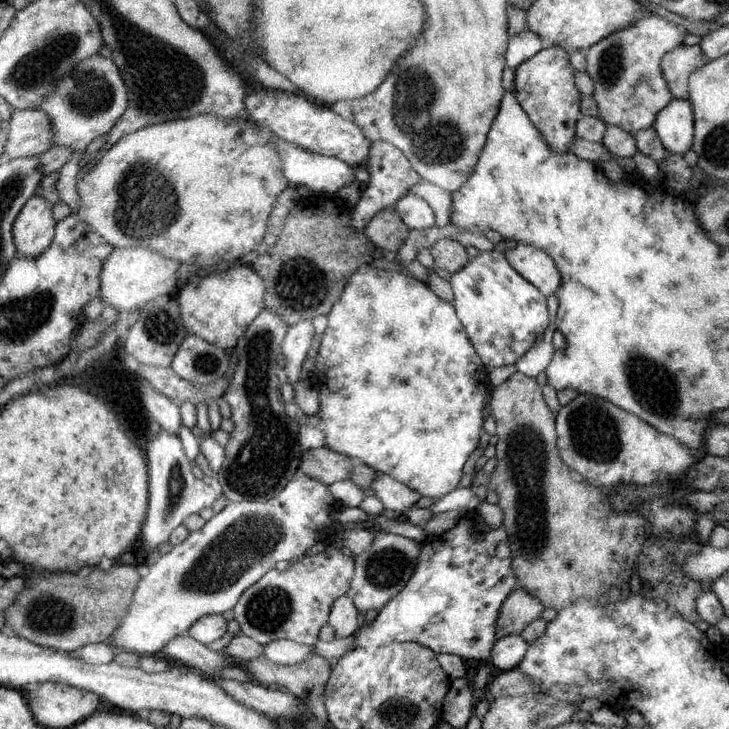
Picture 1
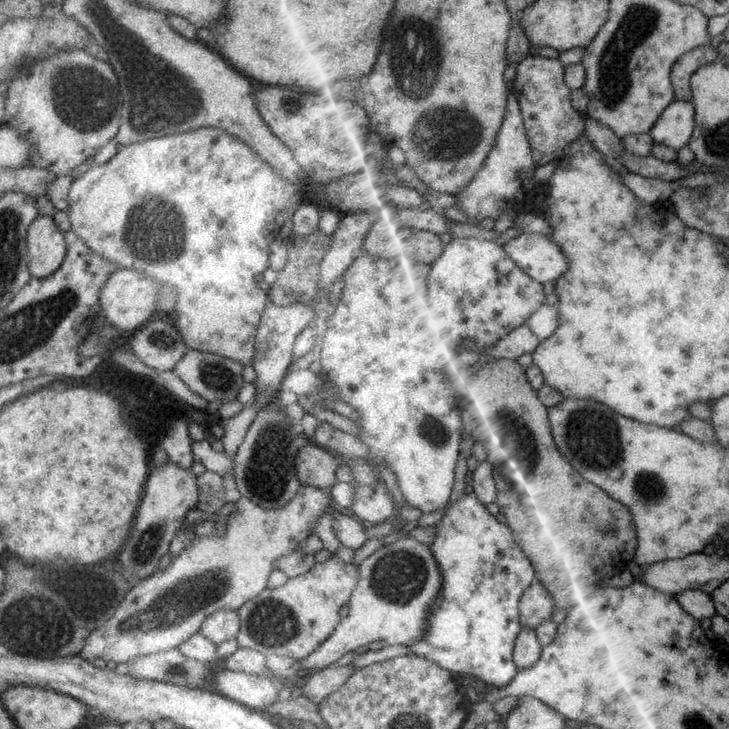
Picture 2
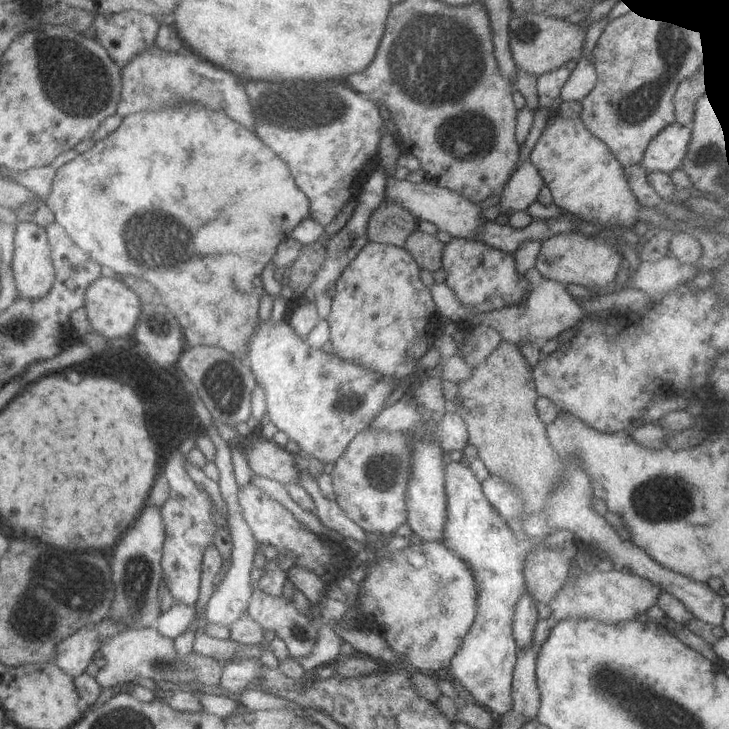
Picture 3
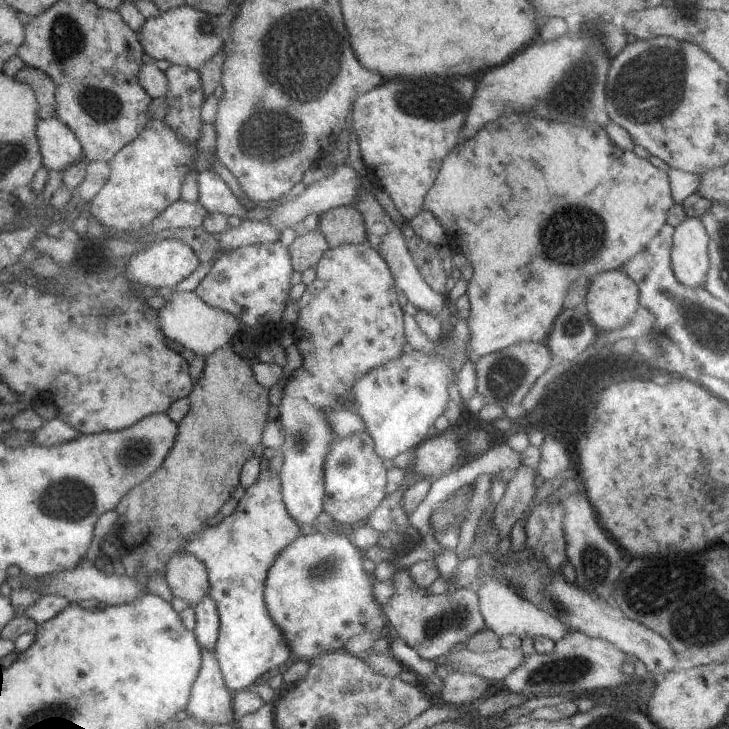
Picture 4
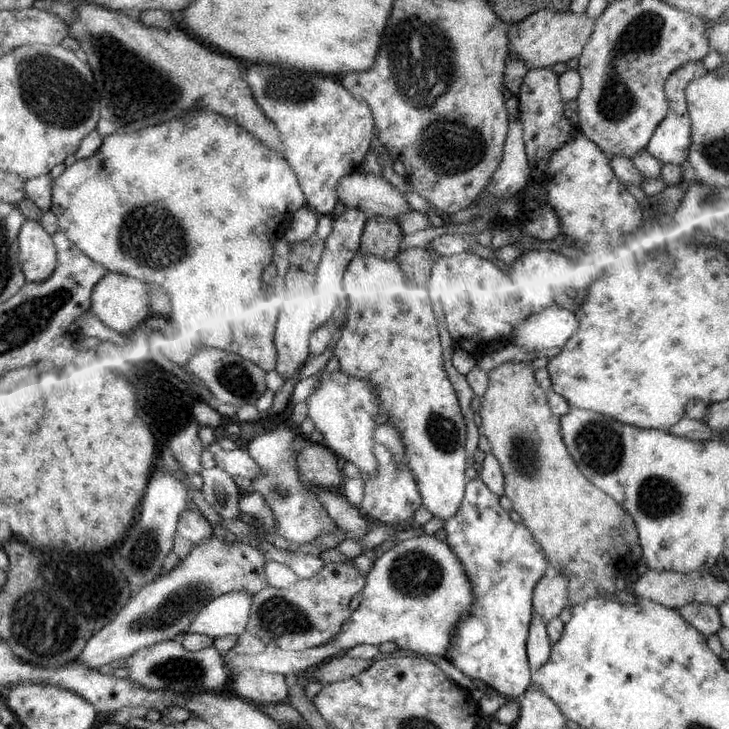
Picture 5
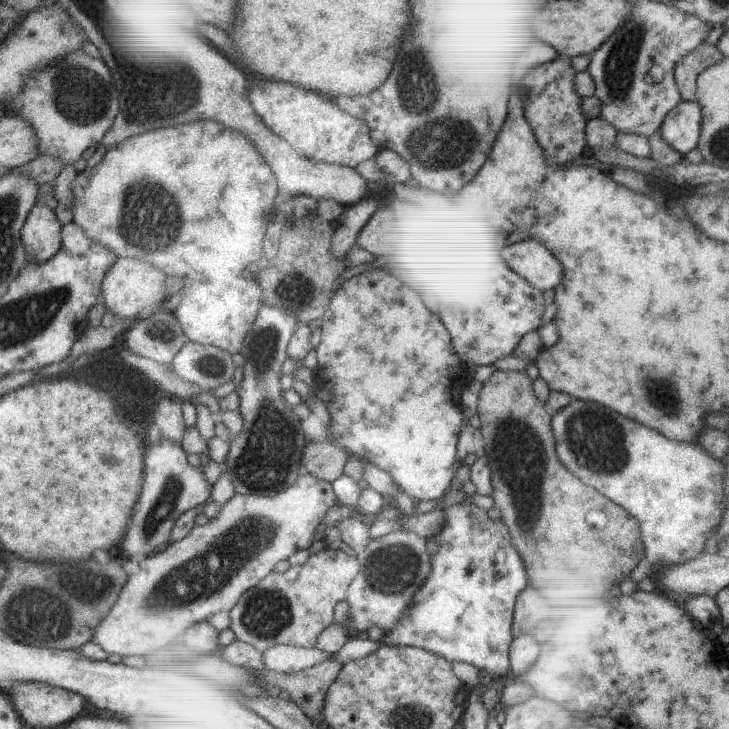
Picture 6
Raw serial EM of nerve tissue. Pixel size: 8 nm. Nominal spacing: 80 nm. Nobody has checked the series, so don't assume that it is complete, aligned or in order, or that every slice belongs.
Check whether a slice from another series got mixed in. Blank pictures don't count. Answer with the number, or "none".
none

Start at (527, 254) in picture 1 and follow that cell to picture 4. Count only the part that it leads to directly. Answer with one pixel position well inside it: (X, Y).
(167, 263)

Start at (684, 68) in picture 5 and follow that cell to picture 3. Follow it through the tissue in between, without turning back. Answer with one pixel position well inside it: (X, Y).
(685, 96)

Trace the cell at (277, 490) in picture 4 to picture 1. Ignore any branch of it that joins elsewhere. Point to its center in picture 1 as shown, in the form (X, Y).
(451, 600)

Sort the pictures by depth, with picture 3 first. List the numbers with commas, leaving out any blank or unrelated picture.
3, 4, 5, 2, 6, 1

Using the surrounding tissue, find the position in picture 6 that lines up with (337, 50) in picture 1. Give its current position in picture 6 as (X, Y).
(341, 51)

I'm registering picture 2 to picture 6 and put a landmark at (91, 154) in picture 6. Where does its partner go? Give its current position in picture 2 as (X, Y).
(94, 161)

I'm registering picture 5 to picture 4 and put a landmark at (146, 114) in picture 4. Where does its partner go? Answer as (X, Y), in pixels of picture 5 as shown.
(578, 118)

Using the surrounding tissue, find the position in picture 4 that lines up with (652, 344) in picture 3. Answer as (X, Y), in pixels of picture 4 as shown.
(71, 347)

